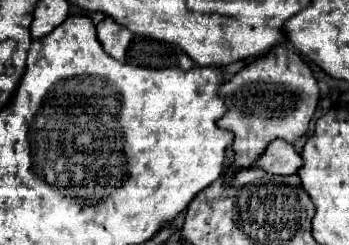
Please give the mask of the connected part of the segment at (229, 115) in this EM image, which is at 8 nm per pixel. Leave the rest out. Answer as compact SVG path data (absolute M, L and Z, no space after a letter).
M280 42L278 46L268 50L262 58L256 58L254 62L244 66L244 70L234 74L228 82L224 82L220 86L220 96L226 102L226 114L218 120L218 126L234 134L234 144L232 144L232 150L234 150L232 170L234 170L234 166L250 168L260 158L260 154L264 154L268 144L276 138L286 138L288 142L296 142L300 136L304 136L308 132L310 118L316 112L318 100L320 100L320 88L304 58L296 54L296 50L288 42Z

